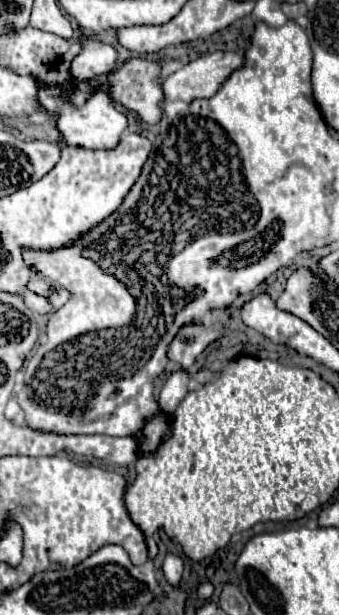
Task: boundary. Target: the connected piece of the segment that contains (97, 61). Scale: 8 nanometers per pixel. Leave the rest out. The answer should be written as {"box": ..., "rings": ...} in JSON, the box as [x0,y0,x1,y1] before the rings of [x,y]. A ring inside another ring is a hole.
{"box":[72,40,118,82],"rings":[[[86,40],[82,52],[72,60],[72,76],[82,82],[96,76],[106,76],[116,68],[118,52],[104,42]]]}

